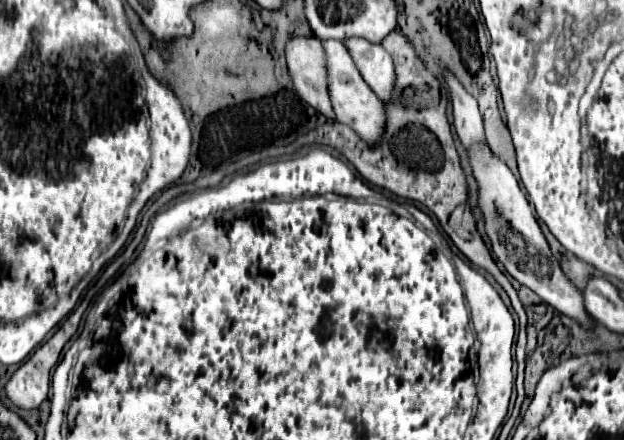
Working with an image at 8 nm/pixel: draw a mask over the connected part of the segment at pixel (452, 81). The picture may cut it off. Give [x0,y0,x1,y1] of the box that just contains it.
[443,73,487,151]

